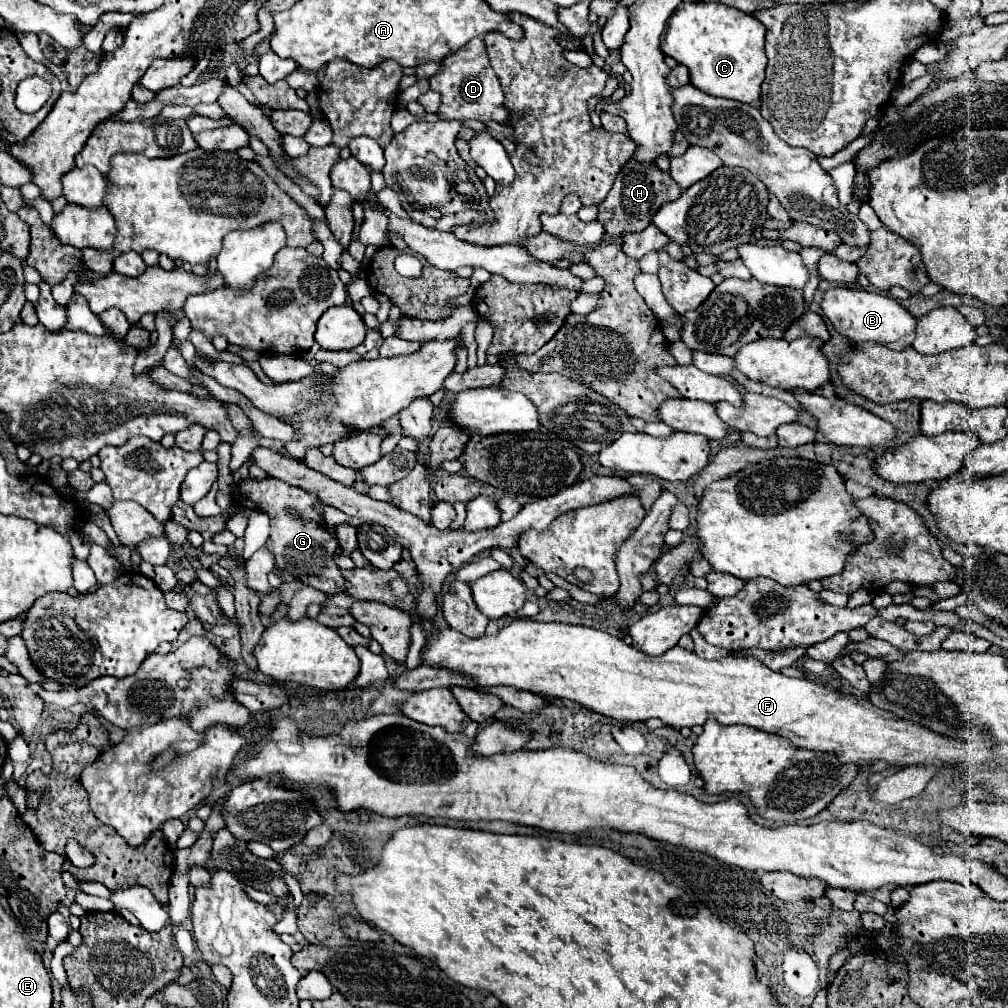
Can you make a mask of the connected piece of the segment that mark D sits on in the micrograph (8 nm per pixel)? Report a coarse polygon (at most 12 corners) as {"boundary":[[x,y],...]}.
{"boundary":[[480,37],[430,77],[448,121],[504,123],[500,81]]}

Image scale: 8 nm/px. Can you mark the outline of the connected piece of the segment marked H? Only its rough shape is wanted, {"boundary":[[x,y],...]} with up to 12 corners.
{"boundary":[[626,163],[598,221],[618,237],[642,231],[680,197],[658,167]]}

